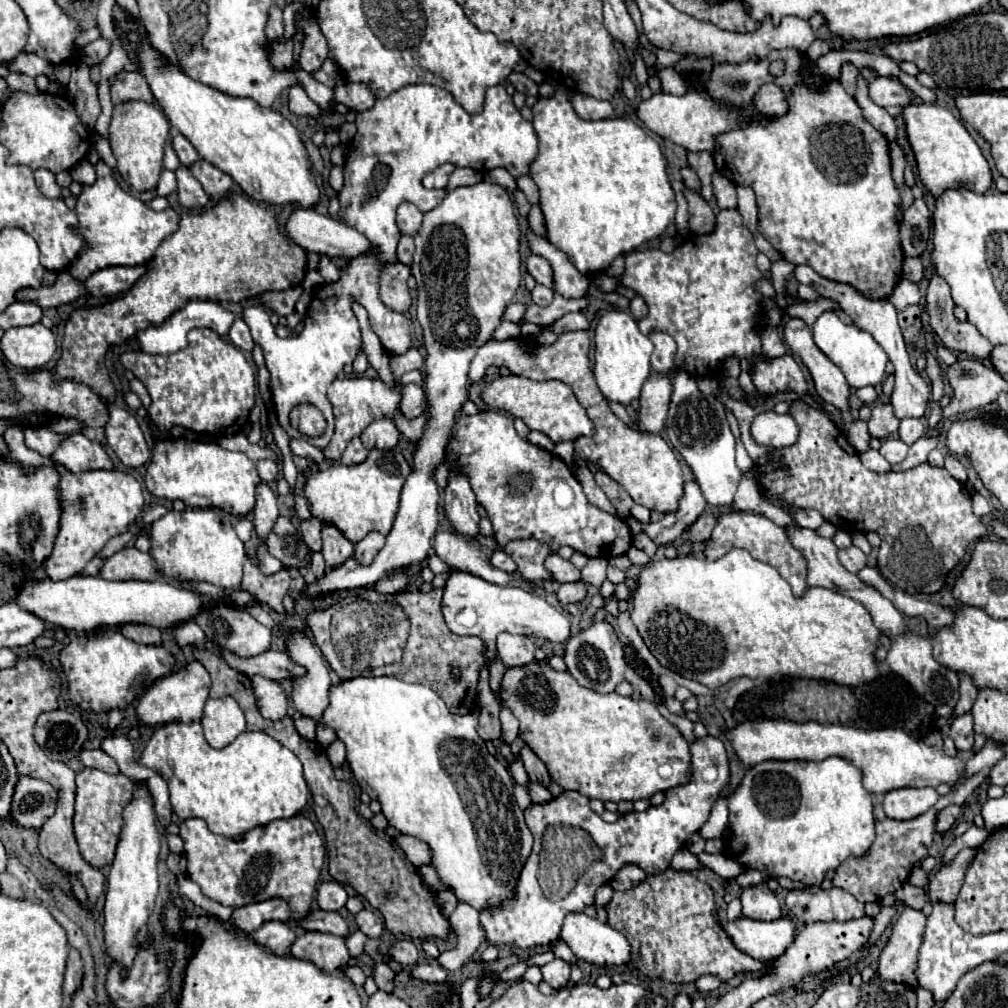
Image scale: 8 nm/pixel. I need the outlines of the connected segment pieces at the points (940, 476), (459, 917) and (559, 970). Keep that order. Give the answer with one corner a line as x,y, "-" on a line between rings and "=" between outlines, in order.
802,400
792,404
790,414
800,426
800,438
794,446
780,448
780,456
784,458
786,468
768,470
758,466
760,486
764,488
764,492
770,494
770,502
782,506
780,500
784,500
788,506
814,508
822,512
822,516
836,528
846,532
876,532
882,538
878,568
888,582
906,590
908,594
940,592
946,584
946,576
964,558
968,546
988,534
988,526
972,512
970,492
966,492
966,486
954,480
944,468
932,468
928,462
904,472
870,472
862,466
856,450
828,416
806,406
=
460,902
456,910
448,918
452,930
458,934
458,944
438,956
438,964
446,970
458,970
478,948
486,942
484,928
480,926
478,910
474,910
470,904
=
556,958
554,962
542,966
542,978
544,978
544,982
548,982
554,990
564,988
564,986
568,984
568,980
570,980
570,964
564,962
564,960
560,960
560,958

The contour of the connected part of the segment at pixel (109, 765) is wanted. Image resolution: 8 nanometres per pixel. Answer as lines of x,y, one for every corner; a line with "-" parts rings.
80,750
78,758
88,768
98,768
98,770
104,770
108,774
120,774
120,768
116,766
116,760
110,758
102,750

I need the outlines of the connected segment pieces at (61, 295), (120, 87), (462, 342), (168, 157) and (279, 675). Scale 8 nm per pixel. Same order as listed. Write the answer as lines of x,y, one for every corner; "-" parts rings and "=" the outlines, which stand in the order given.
60,272
58,280
53,285
41,286
35,292
37,292
37,303
43,309
58,307
86,294
84,282
78,282
66,272
=
120,72
112,80
112,102
128,102
128,100
144,100
154,102
154,94
146,82
146,78
140,72
=
480,182
466,188
452,190
434,210
424,214
422,228
414,236
414,264
412,264
412,276
418,282
418,322
424,330
426,340
426,388
428,388
428,424
424,430
424,436
418,442
418,448
414,452
414,472
408,476
400,508
394,520
394,528
386,538
386,546
376,554
372,564
364,566
354,556
350,556
344,564
326,570
322,578
316,578
314,582
306,584
302,594
308,598
324,598
332,592
340,590
354,590
376,584
386,574
392,574
396,570
422,564
428,558
428,552
432,548
432,538
438,528
438,486
434,480
434,468
444,462
444,450
448,448
450,438
454,436
454,422
462,408
462,404
468,400
468,364
474,358
476,350
486,344
492,336
492,332
500,326
502,314
506,304
512,300
516,288
520,286
520,226
514,214
514,204
508,196
508,192
490,182
=
170,140
166,142
166,150
164,150
164,168
166,170
172,170
172,172
180,168
180,160
178,160
176,152
172,150
172,142
=
222,650
222,656
232,668
236,668
238,672
246,676
260,674
270,680
286,680
286,678
296,678
296,676
300,678
306,674
304,666
292,662
292,658
286,652
278,652
278,650
268,650
254,658
238,658
232,652

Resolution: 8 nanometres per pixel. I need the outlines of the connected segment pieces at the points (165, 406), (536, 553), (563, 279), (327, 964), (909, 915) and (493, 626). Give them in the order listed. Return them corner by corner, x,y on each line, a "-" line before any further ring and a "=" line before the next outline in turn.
192,328
188,346
176,354
146,354
140,350
120,356
124,368
132,370
150,392
150,418
162,430
180,424
194,432
222,432
214,436
240,434
248,424
250,408
254,406
256,376
244,354
210,328
=
534,538
530,540
512,540
504,546
506,554
516,562
516,570
526,580
546,580
552,578
544,568
544,558
550,554
550,548
=
530,226
526,230
526,240
534,254
538,254
550,262
552,272
554,272
554,292
558,292
564,298
586,296
588,286
590,286
588,278
574,268
574,264
568,260
568,256
560,248
552,246
546,238
534,234
=
302,932
294,940
290,952
294,958
308,958
312,964
320,966
326,972
344,968
350,962
346,938
328,932
=
904,908
894,924
888,946
880,954
878,976
888,982
908,982
916,986
916,958
924,936
926,916
920,910
=
452,570
442,594
442,614
448,628
458,636
478,636
486,642
488,650
494,650
496,636
500,632
538,636
550,642
564,642
570,638
570,620
566,612
552,608
544,598
534,596
516,586
498,586
486,582
480,576

